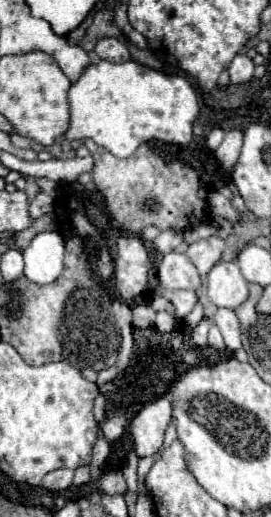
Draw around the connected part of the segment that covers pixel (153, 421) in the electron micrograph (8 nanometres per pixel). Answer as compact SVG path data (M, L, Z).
M148 403L130 423L130 437L134 441L138 457L154 455L164 443L164 431L172 415L170 403Z

